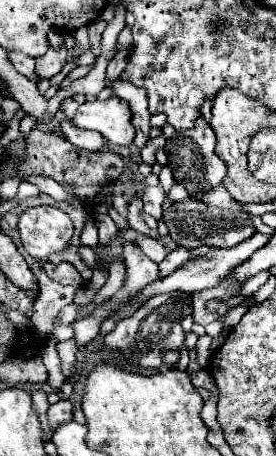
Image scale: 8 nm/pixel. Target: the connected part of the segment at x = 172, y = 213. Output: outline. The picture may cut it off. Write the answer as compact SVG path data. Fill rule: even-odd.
M184 199L176 201L170 209L164 209L162 221L168 225L168 235L172 241L186 249L198 249L202 245L214 245L214 247L234 247L254 235L254 227L248 217L242 217L240 213L234 213L230 209L218 209L210 207L196 199Z

